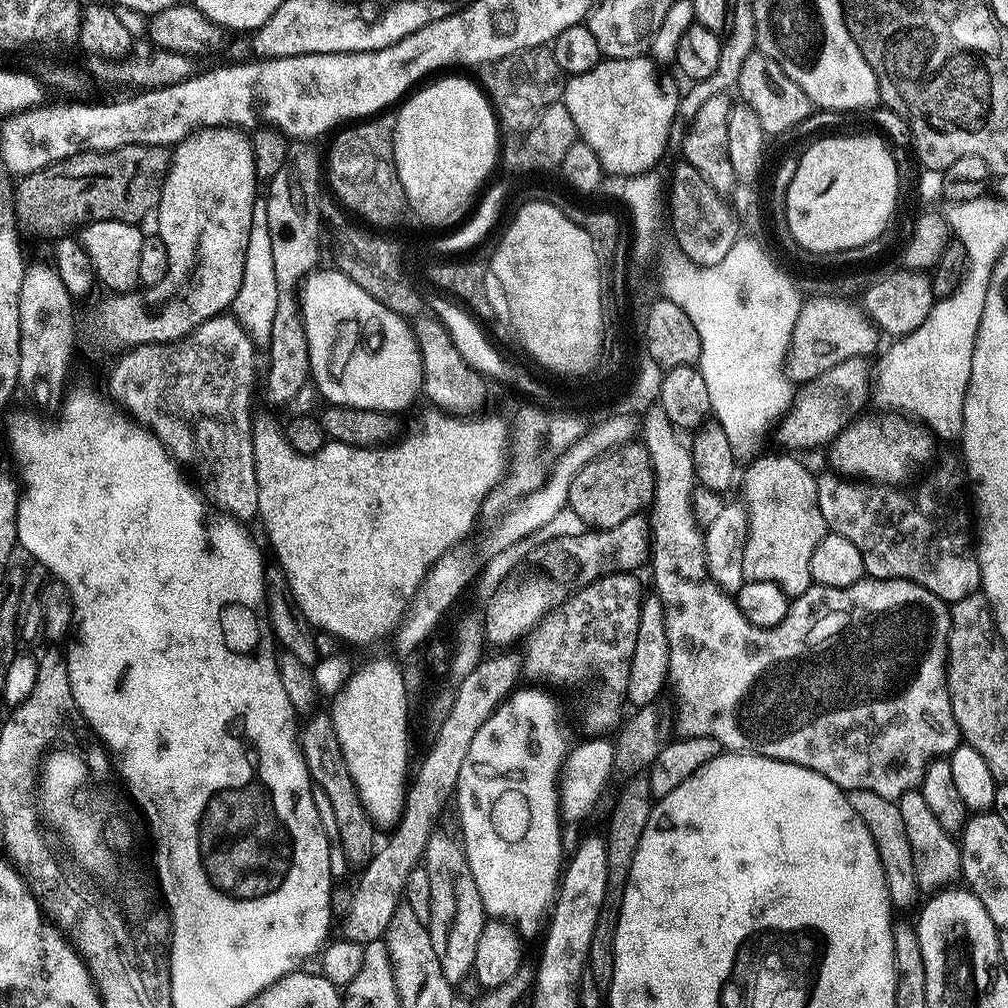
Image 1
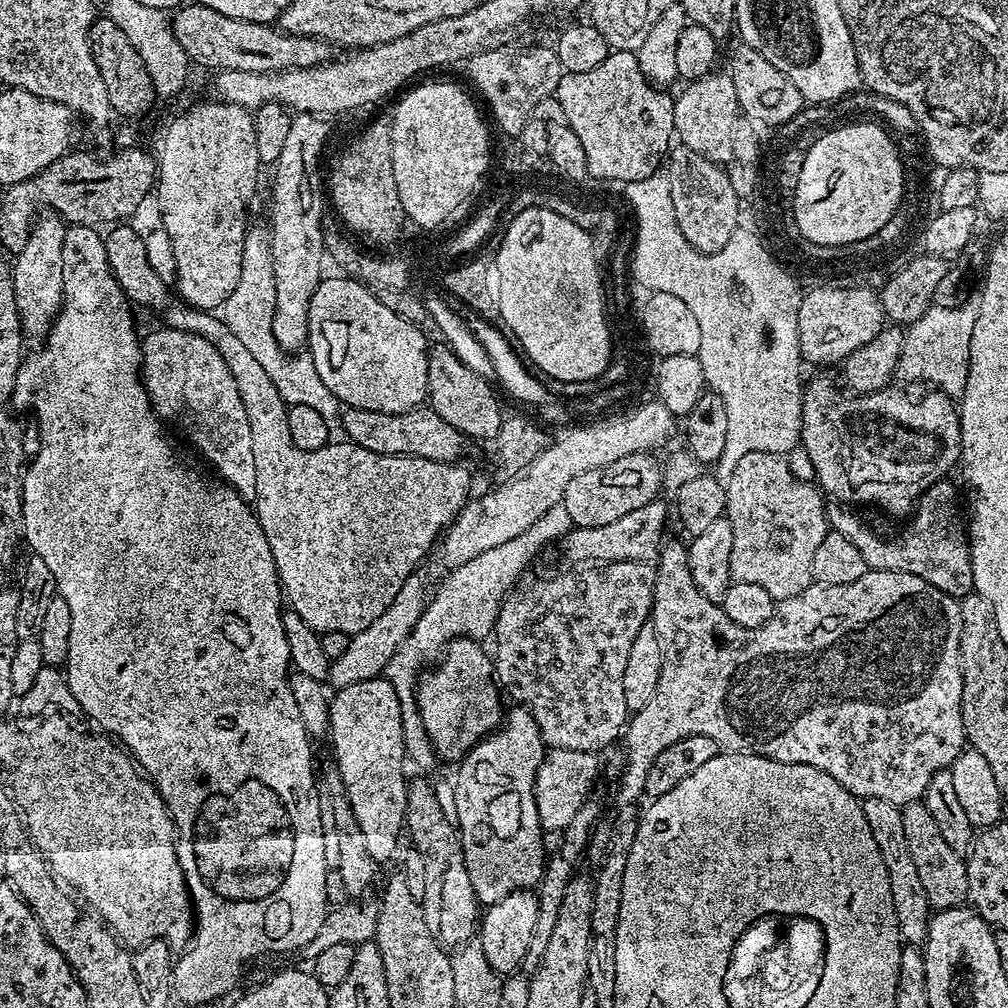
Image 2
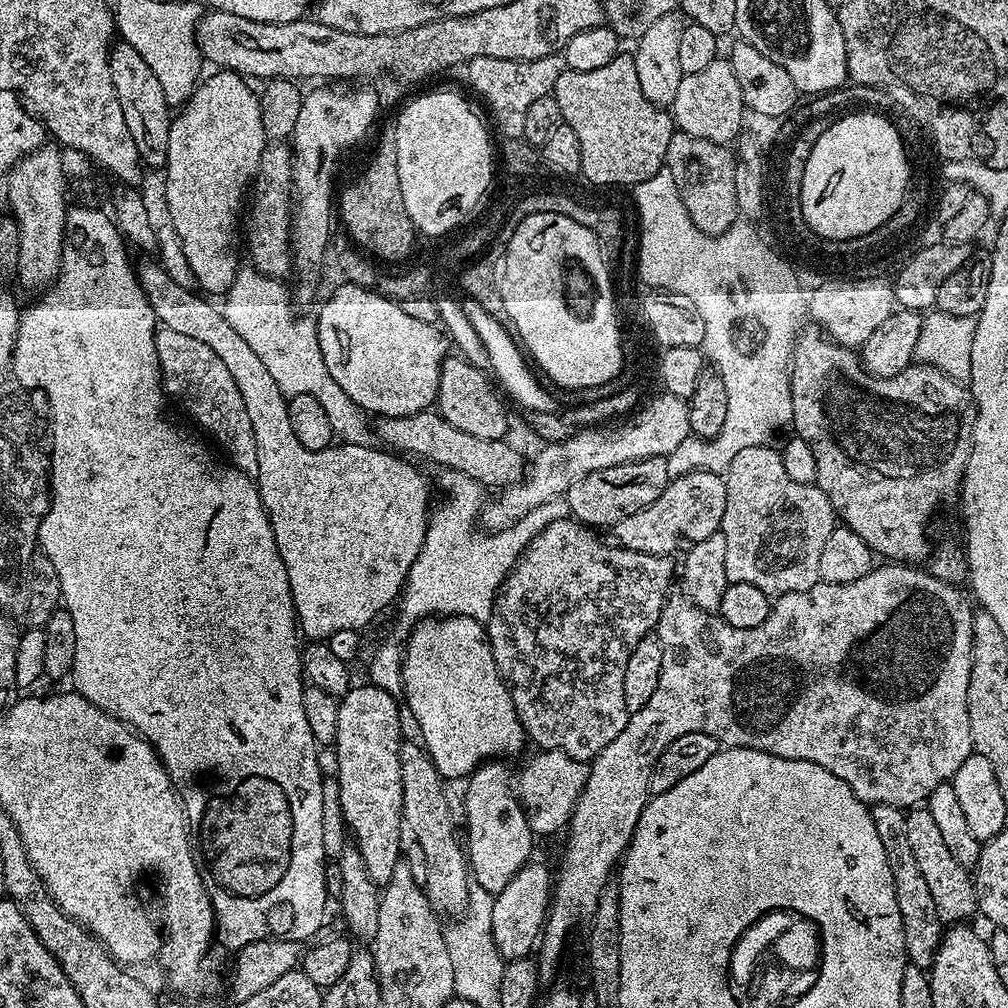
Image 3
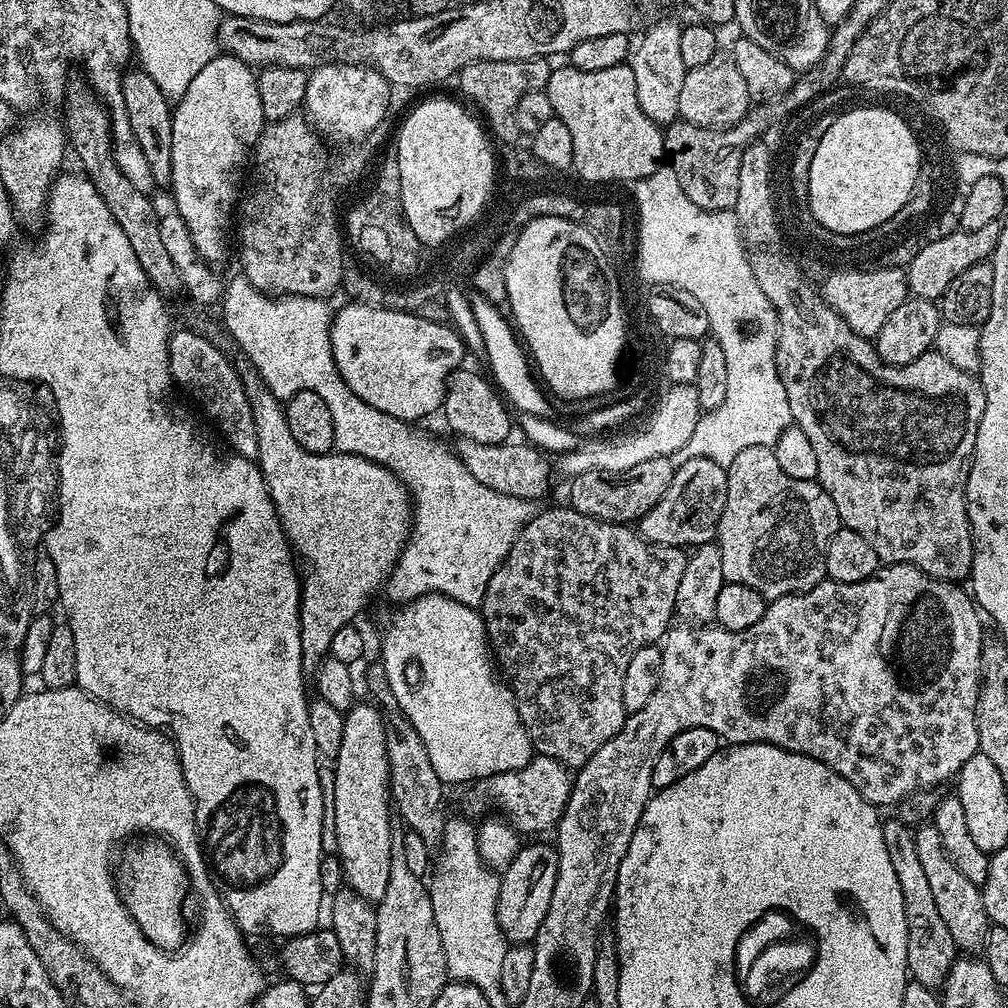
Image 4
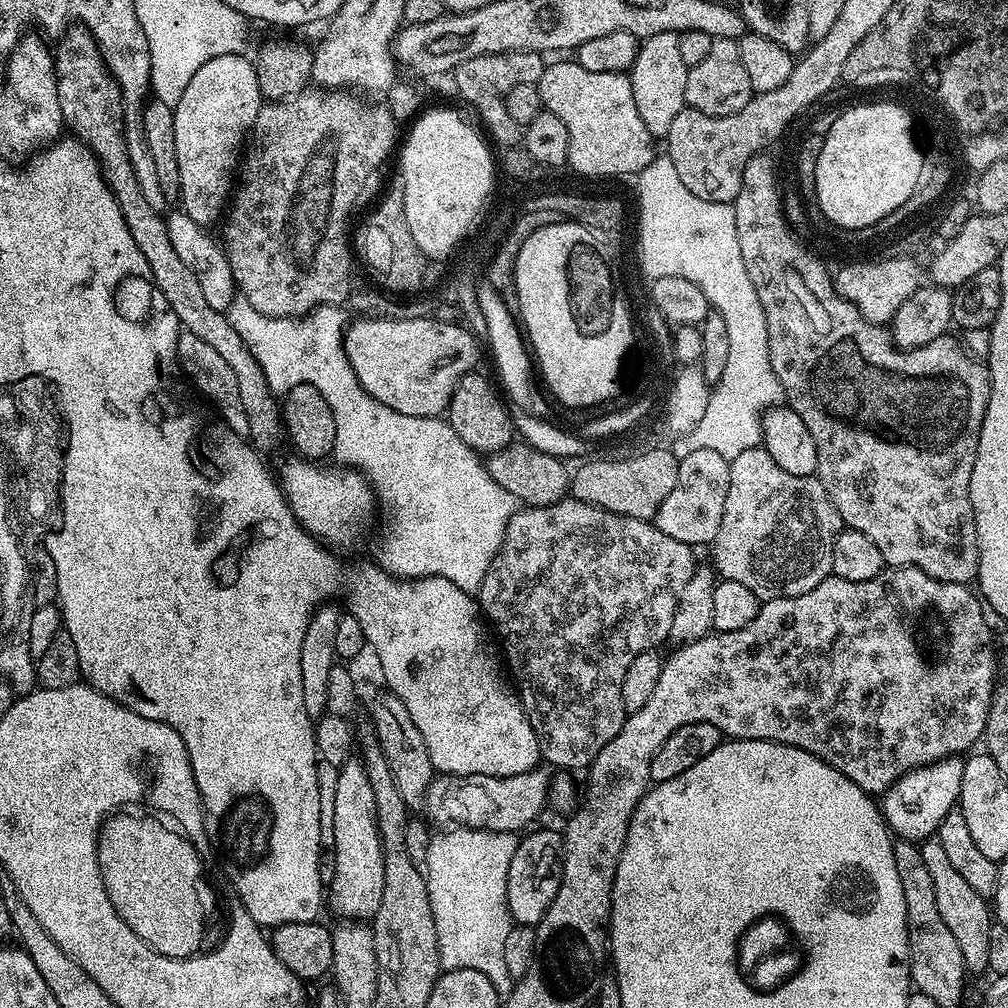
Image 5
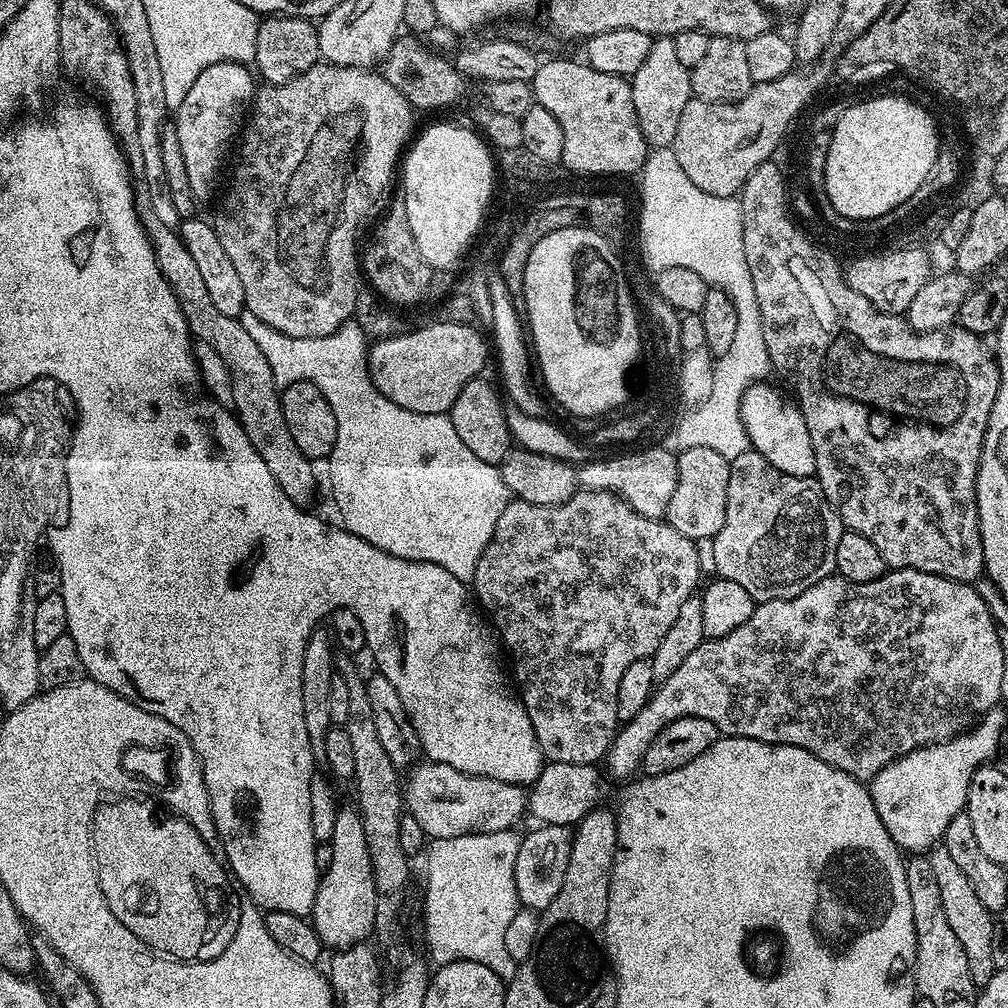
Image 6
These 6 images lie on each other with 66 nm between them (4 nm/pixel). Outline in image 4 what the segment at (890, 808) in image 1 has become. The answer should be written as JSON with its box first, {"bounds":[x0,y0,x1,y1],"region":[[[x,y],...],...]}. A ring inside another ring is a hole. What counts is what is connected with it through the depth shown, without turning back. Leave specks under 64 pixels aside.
{"bounds":[882,818,958,989],"region":[[[899,818],[885,819],[882,823],[882,838],[886,841],[886,850],[890,854],[898,886],[902,886],[902,906],[906,910],[906,962],[909,977],[927,988],[943,989],[944,980],[958,958],[958,949],[954,938],[950,938],[950,926],[946,926],[946,922],[942,922],[942,917],[938,915],[938,905],[934,902],[934,894],[930,891],[918,858],[916,833]]]}

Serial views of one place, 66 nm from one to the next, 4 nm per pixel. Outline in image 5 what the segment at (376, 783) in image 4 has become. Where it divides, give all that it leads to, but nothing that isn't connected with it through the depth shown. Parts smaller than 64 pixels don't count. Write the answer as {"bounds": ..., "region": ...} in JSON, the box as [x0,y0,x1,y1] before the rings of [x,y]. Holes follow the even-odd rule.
{"bounds":[330,759,384,921],"region":[[[359,759],[348,760],[340,768],[334,801],[335,873],[330,885],[332,908],[344,920],[371,921],[382,906],[384,851],[376,821],[374,790]]]}

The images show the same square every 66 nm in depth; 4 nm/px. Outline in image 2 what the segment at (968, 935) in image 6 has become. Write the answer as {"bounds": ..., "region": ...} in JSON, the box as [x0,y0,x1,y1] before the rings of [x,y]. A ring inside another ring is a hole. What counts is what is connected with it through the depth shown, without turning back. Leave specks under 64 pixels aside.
{"bounds":[900,802,968,910],"region":[[[922,802],[903,805],[900,813],[906,833],[906,846],[910,846],[910,858],[914,858],[918,878],[922,878],[929,906],[934,910],[959,909],[963,905],[960,903],[968,900],[968,865],[965,857],[943,840],[938,822],[934,822],[930,810],[926,810]]]}

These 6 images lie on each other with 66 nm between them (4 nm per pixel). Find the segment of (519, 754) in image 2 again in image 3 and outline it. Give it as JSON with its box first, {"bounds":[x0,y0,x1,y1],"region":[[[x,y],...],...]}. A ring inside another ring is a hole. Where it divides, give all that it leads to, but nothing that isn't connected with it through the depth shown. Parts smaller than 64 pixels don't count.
{"bounds":[464,762,533,894],"region":[[[492,762],[487,766],[481,766],[467,777],[468,793],[464,796],[464,812],[468,815],[468,840],[466,836],[466,852],[470,857],[470,872],[475,877],[475,885],[479,888],[487,888],[495,894],[500,892],[522,866],[533,859],[532,852],[528,849],[528,836],[533,833],[528,824],[528,813],[524,811],[524,805],[520,803],[517,789],[514,787],[514,776],[508,773],[504,762]]]}

